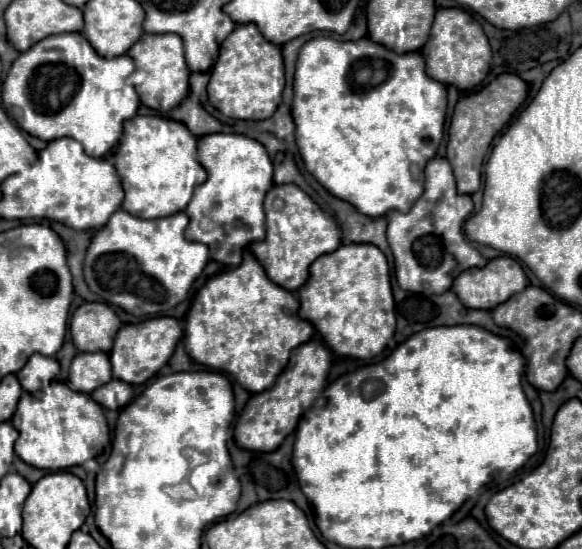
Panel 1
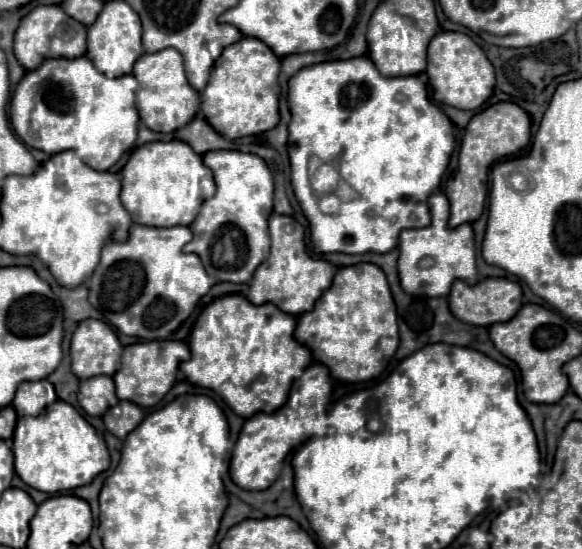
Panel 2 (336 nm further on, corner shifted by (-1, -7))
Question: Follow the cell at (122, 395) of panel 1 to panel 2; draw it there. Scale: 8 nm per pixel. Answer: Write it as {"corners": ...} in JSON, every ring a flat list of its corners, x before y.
{"corners":[[118,402,118,406,110,408,102,416,106,430,120,440,124,440,126,434,130,434,130,430,134,430,134,426,142,422,142,418,144,418,144,410,140,406,134,406,132,402]]}

